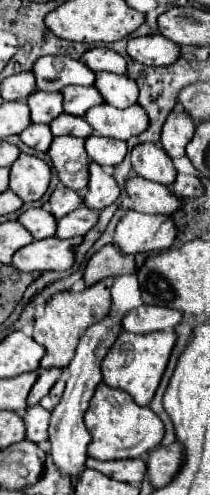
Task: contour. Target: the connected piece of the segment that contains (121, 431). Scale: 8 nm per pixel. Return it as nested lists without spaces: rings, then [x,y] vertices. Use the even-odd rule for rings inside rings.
[[[104,382],[98,384],[96,394],[90,400],[90,408],[84,414],[84,424],[92,436],[88,456],[96,460],[140,458],[150,450],[158,448],[164,438],[164,424],[148,406],[138,406],[130,398],[130,394],[126,394],[124,390],[110,388]]]

